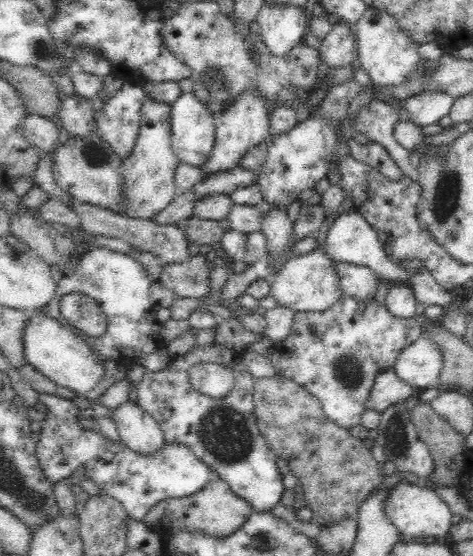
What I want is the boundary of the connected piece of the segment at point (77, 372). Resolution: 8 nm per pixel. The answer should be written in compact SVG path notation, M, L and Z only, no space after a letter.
M48 316L33 317L23 334L25 361L43 373L51 382L67 388L77 395L85 396L105 376L105 367L98 354L72 331L64 328L57 320Z

